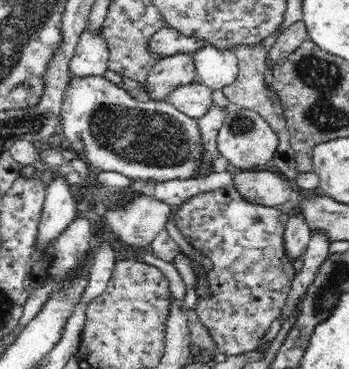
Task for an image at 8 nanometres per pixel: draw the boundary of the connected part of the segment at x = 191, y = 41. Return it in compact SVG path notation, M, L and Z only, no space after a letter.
M168 25L152 34L148 40L148 50L158 54L161 59L173 54L192 54L204 46L206 44L200 39L183 36Z

